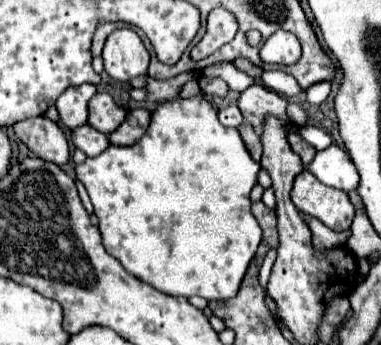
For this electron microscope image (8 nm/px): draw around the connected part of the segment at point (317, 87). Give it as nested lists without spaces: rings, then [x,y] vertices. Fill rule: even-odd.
[[[319,82],[319,84],[313,84],[311,88],[307,88],[305,94],[311,104],[321,104],[327,98],[329,90],[331,90],[331,82]]]

